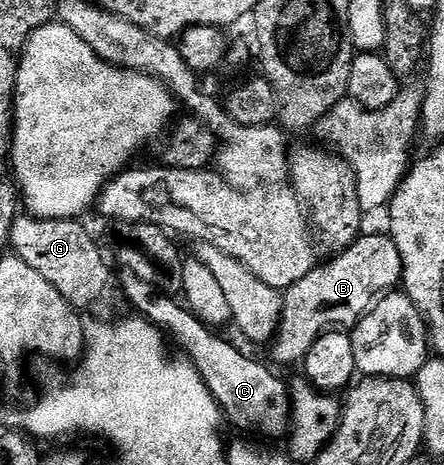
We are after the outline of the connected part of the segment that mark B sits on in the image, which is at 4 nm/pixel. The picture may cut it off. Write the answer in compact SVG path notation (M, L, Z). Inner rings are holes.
M363 233L347 250L333 255L326 263L315 265L304 280L296 280L282 294L282 315L278 331L274 334L273 342L269 343L270 354L282 366L290 366L293 362L301 363L308 356L312 344L321 334L339 328L353 328L359 320L366 315L367 310L379 298L391 293L402 281L402 261L396 244L390 239L389 233L366 234Z

